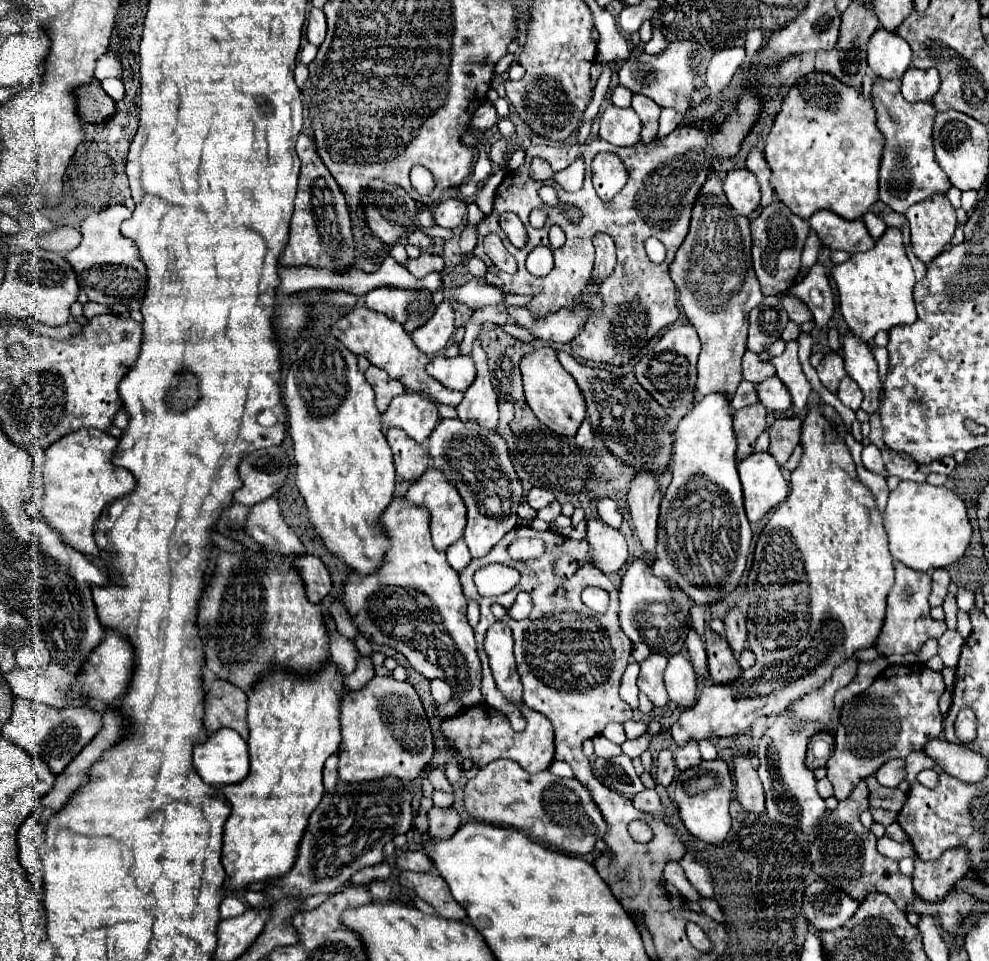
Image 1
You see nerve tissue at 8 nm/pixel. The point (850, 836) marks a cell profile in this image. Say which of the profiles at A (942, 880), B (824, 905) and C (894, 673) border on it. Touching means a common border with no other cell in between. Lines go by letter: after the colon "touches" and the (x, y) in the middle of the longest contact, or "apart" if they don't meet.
A: touches (912, 885)
B: touches (840, 889)
C: touches (851, 790)

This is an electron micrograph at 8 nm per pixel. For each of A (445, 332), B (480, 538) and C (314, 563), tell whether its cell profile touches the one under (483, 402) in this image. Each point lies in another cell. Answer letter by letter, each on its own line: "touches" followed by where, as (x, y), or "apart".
A: apart
B: touches (477, 422)
C: apart

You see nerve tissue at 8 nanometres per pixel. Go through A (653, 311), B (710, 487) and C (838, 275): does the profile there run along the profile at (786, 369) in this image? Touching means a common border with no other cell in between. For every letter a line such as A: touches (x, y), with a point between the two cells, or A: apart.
A: apart
B: apart
C: apart

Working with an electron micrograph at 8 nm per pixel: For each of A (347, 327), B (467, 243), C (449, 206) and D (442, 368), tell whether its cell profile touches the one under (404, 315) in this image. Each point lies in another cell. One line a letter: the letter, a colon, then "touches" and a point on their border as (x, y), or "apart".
A: touches (386, 315)
B: apart
C: apart
D: apart

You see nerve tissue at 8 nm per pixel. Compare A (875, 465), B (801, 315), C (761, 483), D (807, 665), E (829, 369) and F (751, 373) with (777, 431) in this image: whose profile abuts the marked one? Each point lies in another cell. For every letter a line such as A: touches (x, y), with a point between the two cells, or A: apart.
A: apart
B: apart
C: touches (774, 457)
D: touches (801, 429)
E: apart
F: apart

